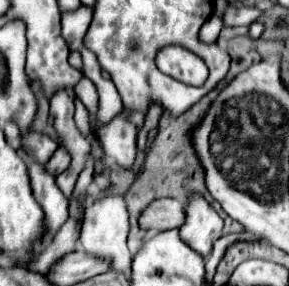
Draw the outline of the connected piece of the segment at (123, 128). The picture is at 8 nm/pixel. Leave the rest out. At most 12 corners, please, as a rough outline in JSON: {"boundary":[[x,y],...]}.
{"boundary":[[117,115],[93,125],[105,157],[123,169],[137,159],[137,127]]}

